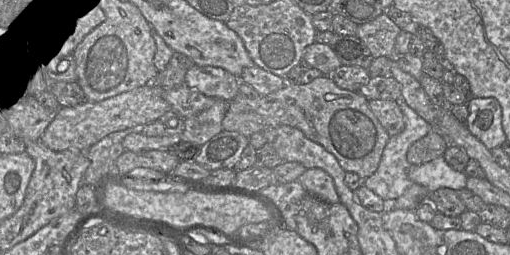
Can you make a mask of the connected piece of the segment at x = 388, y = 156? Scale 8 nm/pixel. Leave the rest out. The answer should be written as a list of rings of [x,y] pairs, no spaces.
[[[402,98],[397,102],[404,114],[405,128],[398,135],[389,138],[377,170],[374,174],[364,179],[363,184],[379,195],[387,205],[402,196],[413,184],[424,186],[429,193],[440,188],[451,188],[456,191],[466,188],[468,178],[466,173],[453,169],[447,164],[443,156],[421,165],[412,165],[408,162],[407,152],[409,147],[426,136],[431,131],[431,125],[409,107]]]

